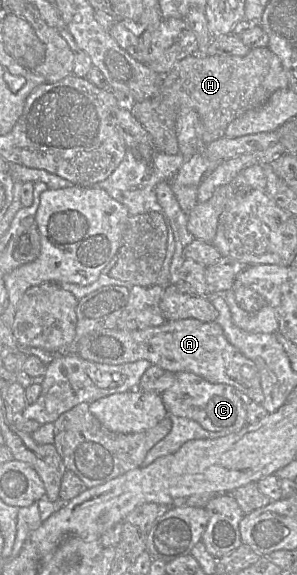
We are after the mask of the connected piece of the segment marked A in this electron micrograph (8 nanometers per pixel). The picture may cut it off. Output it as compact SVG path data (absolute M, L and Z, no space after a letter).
M181 319L138 330L103 329L82 337L76 353L85 360L108 365L147 360L165 372L191 372L210 383L233 386L255 403L264 401L256 365L227 340L216 321Z

